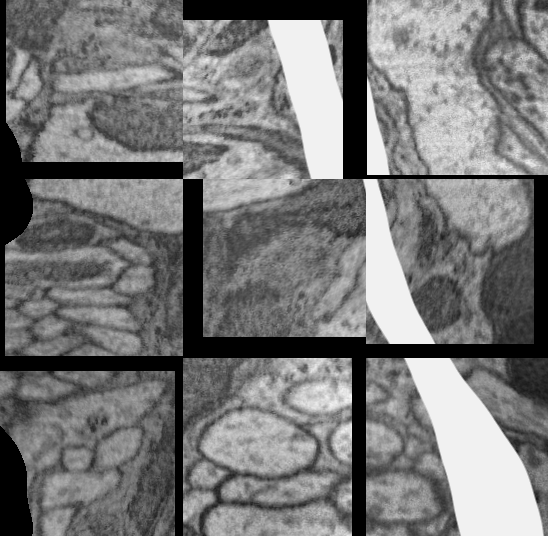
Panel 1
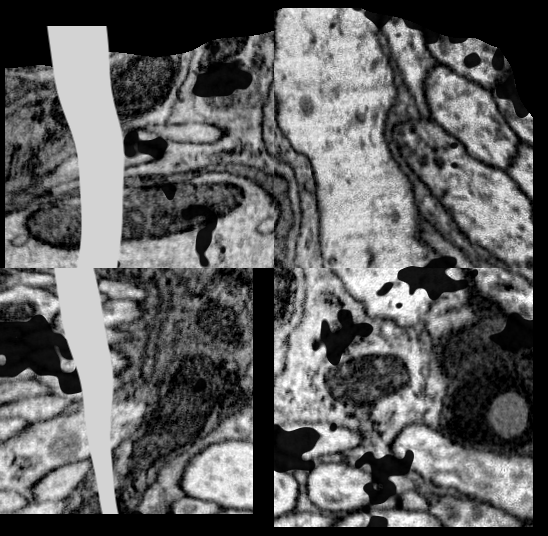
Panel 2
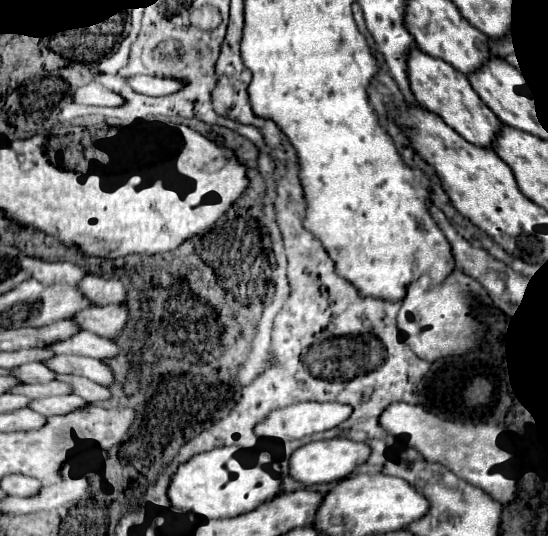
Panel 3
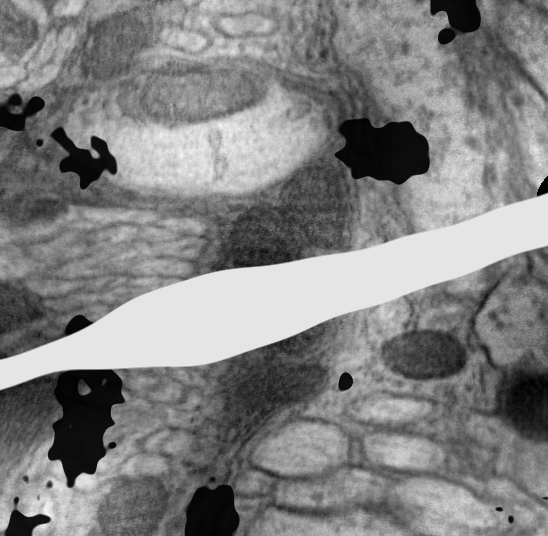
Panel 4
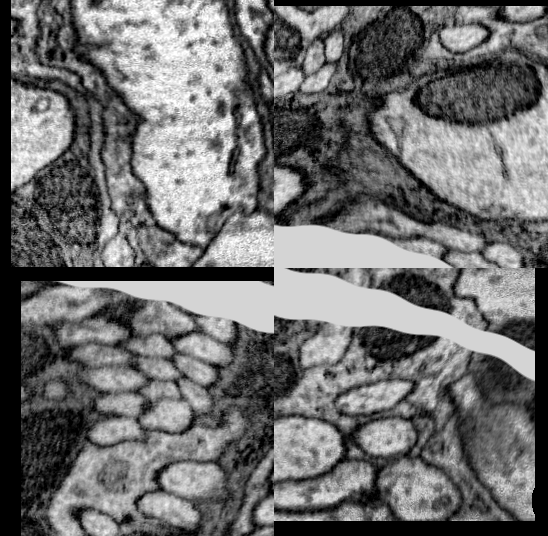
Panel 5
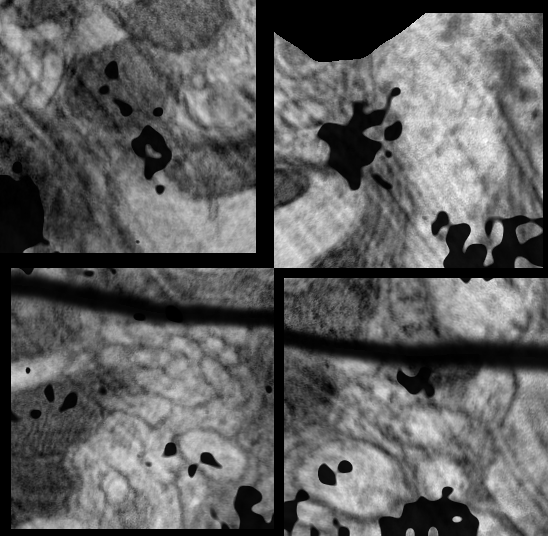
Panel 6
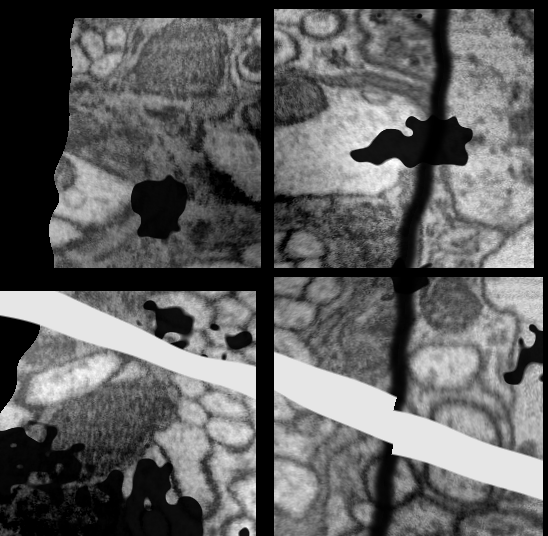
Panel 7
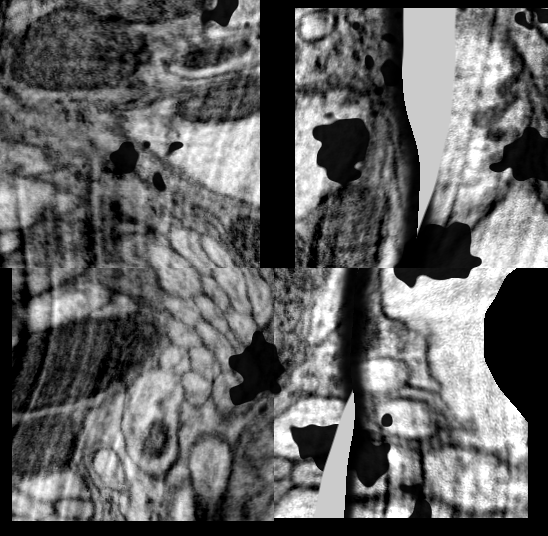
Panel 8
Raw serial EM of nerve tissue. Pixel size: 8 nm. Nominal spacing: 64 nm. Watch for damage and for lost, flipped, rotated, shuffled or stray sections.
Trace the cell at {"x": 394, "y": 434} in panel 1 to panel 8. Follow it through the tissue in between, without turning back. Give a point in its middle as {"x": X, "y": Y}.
{"x": 411, "y": 419}

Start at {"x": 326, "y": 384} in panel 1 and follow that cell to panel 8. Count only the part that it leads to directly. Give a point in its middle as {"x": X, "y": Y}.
{"x": 372, "y": 377}

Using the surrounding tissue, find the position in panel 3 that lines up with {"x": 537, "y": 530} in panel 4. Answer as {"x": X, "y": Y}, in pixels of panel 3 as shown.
{"x": 467, "y": 511}

